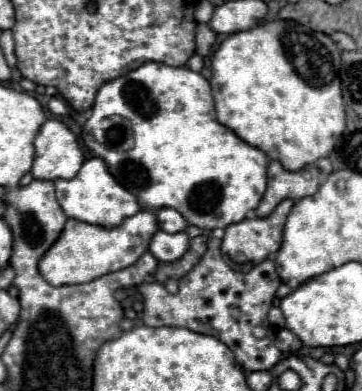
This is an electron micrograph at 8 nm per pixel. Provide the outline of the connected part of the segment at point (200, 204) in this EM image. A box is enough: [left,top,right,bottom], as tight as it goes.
[81,62,267,230]

